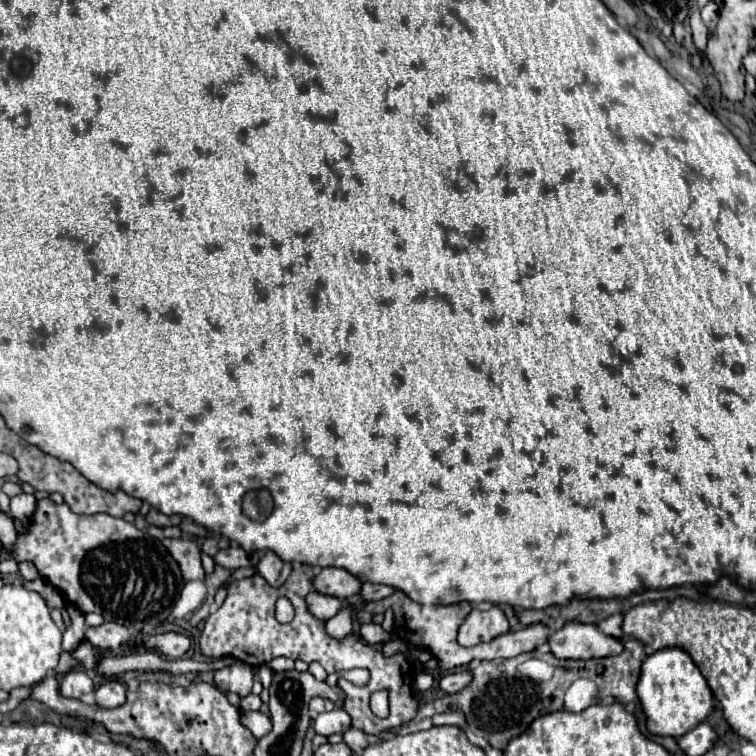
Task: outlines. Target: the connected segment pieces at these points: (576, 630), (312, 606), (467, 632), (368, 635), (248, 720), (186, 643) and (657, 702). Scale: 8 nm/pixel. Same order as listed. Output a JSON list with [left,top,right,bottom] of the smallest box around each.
[[547,623,623,659],[307,591,341,621],[457,605,509,647],[359,623,393,645],[241,711,271,739],[143,633,191,657],[637,649,713,737]]

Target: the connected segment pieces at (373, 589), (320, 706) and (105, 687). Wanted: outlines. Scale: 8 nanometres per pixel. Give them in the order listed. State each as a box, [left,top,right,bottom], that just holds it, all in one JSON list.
[[361,583,395,601],[309,697,335,713],[95,681,125,709]]

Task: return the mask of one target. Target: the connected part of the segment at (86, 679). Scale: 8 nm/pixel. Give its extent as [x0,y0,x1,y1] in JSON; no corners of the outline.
[61,671,93,699]

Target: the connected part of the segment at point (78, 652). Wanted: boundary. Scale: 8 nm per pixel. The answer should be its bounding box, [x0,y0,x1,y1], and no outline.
[73,641,97,669]

